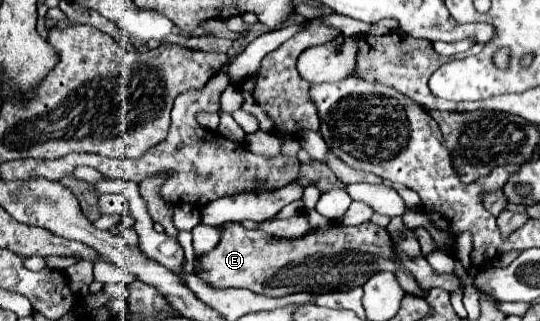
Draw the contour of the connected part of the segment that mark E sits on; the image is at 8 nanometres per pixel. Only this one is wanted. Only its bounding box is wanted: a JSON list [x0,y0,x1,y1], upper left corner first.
[196,221,400,297]

